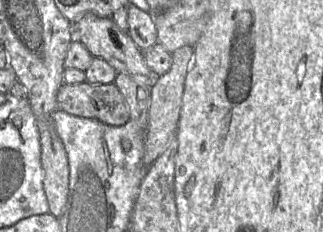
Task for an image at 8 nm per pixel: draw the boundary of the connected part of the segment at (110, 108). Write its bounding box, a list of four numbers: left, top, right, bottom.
[57,83,130,126]

